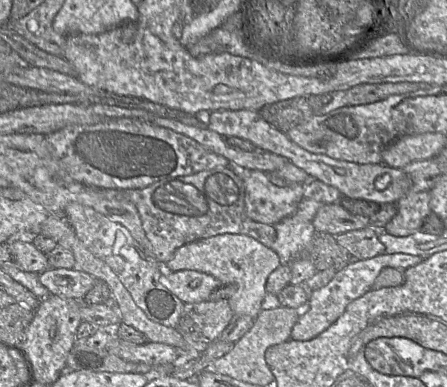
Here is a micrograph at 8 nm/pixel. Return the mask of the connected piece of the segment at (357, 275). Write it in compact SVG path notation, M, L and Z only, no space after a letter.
M394 253L381 254L366 260L352 260L324 287L309 292L308 303L301 309L300 316L293 326L290 339L307 341L331 326L345 311L347 306L372 289L372 285L384 268L406 270L419 264L423 259L417 255Z

